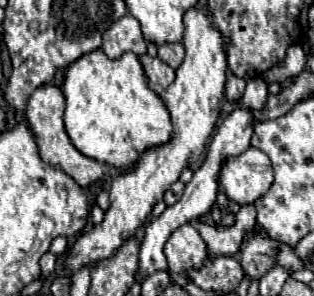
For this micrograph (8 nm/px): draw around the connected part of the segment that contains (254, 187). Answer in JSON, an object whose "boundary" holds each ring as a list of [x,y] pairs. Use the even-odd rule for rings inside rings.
{"boundary":[[[249,147],[241,155],[229,157],[219,171],[219,183],[225,195],[243,205],[255,203],[271,185],[273,169],[269,157],[255,147]]]}

